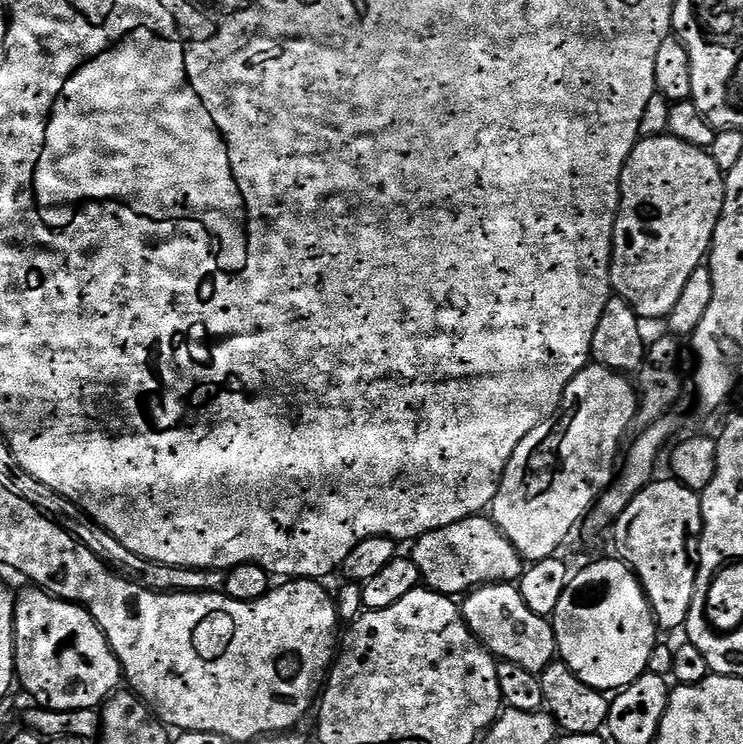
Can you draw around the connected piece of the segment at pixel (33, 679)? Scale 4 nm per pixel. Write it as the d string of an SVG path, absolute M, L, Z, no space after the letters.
M24 586L21 592L15 593L16 609L14 610L14 642L16 643L16 680L33 696L35 703L41 708L49 708L51 712L61 712L62 710L86 710L87 708L99 709L114 692L121 687L122 669L120 659L112 653L112 648L108 645L108 639L104 636L104 631L96 625L96 619L91 616L88 609L71 601L60 600L57 596L52 596L45 592L43 588L35 586Z

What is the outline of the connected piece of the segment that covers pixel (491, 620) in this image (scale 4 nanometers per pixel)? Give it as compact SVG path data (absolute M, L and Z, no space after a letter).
M515 583L473 588L463 597L460 613L476 639L497 661L514 662L514 666L522 666L522 670L539 674L557 659L556 635L551 619L534 614L534 610L522 602L522 594Z

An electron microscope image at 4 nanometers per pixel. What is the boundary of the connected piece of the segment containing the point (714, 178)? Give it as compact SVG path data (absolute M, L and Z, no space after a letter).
M667 134L637 140L620 175L620 209L612 235L610 278L613 293L645 321L668 317L690 274L705 263L722 214L724 178L725 173L714 162L711 151L690 146L690 142L682 142Z

